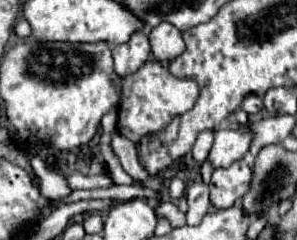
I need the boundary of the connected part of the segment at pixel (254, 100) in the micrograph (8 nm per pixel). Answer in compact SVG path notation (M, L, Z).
M247 95L241 103L241 109L247 113L259 113L263 109L263 99L257 95Z

